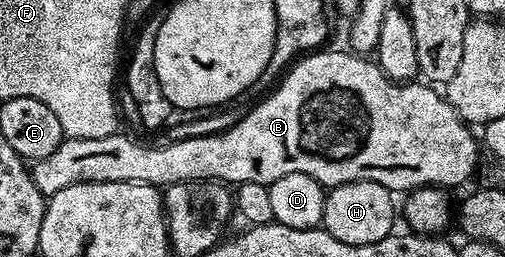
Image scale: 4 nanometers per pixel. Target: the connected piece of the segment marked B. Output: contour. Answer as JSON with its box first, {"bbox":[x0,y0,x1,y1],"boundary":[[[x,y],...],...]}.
{"bbox":[31,49,479,196],"boundary":[[[318,49],[316,52],[310,52],[300,60],[294,61],[288,71],[290,74],[278,84],[277,91],[270,98],[263,99],[250,114],[243,115],[234,126],[229,126],[226,130],[219,131],[218,134],[201,134],[198,138],[185,138],[182,142],[169,142],[166,146],[144,146],[141,142],[132,142],[124,132],[102,138],[66,138],[64,142],[59,144],[59,148],[55,148],[55,152],[51,152],[51,156],[45,156],[43,160],[32,163],[31,173],[35,184],[41,194],[52,196],[55,192],[63,192],[63,188],[71,188],[71,184],[83,184],[84,182],[138,182],[139,184],[164,188],[171,184],[183,184],[184,182],[224,182],[226,184],[257,182],[268,184],[288,174],[302,174],[303,176],[311,176],[311,180],[315,180],[320,186],[326,188],[342,186],[348,182],[370,182],[371,184],[383,184],[383,188],[387,188],[390,192],[398,192],[397,190],[412,192],[421,189],[423,186],[438,188],[461,186],[476,172],[479,142],[475,134],[472,134],[474,131],[462,121],[460,115],[457,114],[445,96],[440,93],[437,95],[433,91],[436,89],[432,85],[421,80],[407,83],[392,82],[382,72],[376,61],[359,54],[346,52],[344,49],[342,49],[343,51],[329,49]]]}

